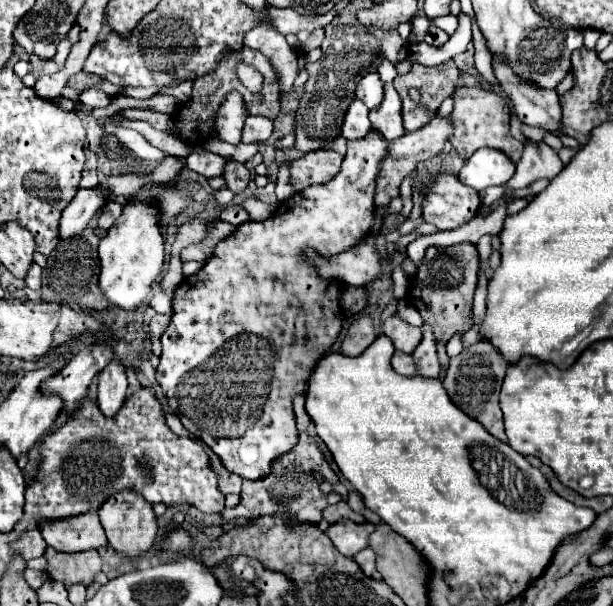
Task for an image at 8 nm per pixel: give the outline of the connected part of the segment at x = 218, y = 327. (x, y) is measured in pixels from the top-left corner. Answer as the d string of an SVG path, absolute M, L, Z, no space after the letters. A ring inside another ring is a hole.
M370 130L368 138L360 138L356 142L348 142L348 152L344 156L342 168L340 172L328 182L328 184L320 184L320 186L308 186L302 192L296 192L294 198L288 198L286 202L280 204L280 208L276 210L276 214L264 222L244 222L240 224L234 234L230 234L228 238L220 240L214 248L212 258L208 258L204 262L204 266L182 280L182 284L176 288L174 292L174 300L172 300L172 308L174 308L174 316L170 326L166 328L166 332L162 334L162 354L160 354L160 364L156 368L156 380L160 384L160 388L164 390L166 398L168 398L168 406L172 408L172 412L182 420L184 428L196 436L198 440L206 442L224 462L224 466L230 472L240 474L242 478L248 480L256 480L262 478L270 472L270 464L274 458L278 458L280 454L288 452L292 446L296 446L298 442L298 430L296 430L296 422L294 422L294 410L292 410L292 400L298 394L304 394L306 390L306 380L310 376L312 366L316 364L316 360L320 358L320 354L328 352L330 346L336 342L340 330L342 330L342 308L340 308L340 292L344 292L346 284L340 280L322 280L318 270L306 260L306 248L314 248L316 254L324 256L324 258L332 258L336 254L342 254L346 250L352 250L356 244L360 244L360 240L364 240L374 224L374 216L376 216L376 206L374 206L374 190L376 190L376 176L380 172L380 164L384 162L384 158L388 156L388 140L380 138L378 130Z

